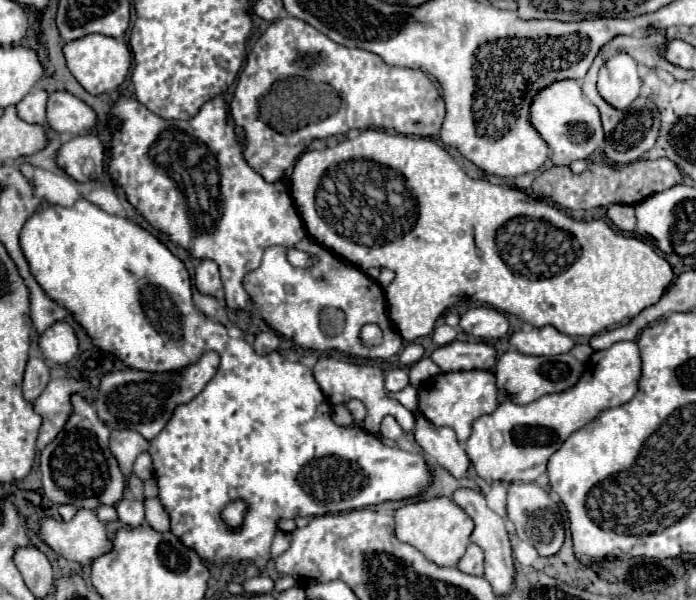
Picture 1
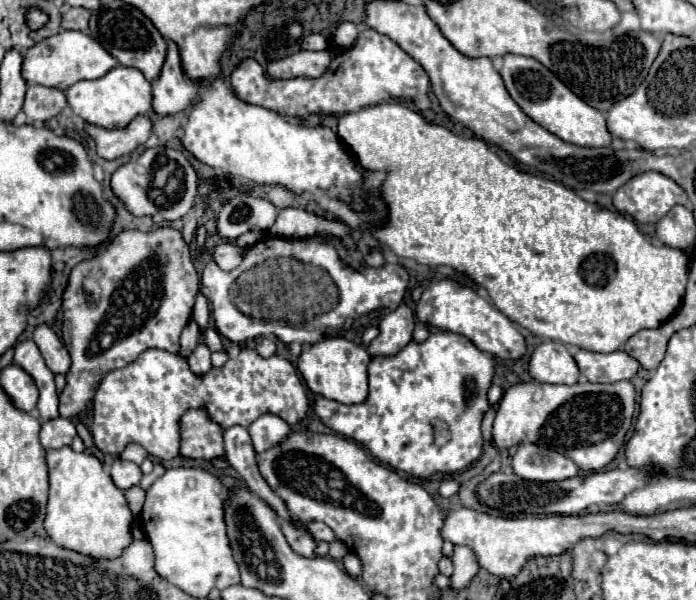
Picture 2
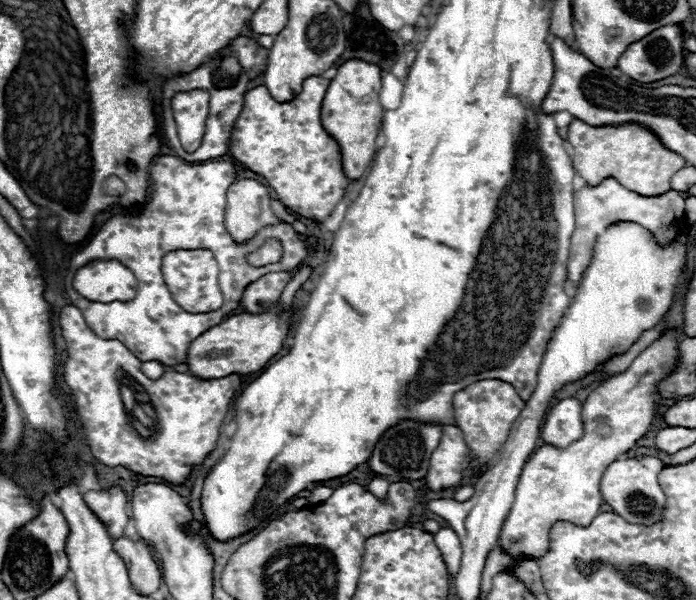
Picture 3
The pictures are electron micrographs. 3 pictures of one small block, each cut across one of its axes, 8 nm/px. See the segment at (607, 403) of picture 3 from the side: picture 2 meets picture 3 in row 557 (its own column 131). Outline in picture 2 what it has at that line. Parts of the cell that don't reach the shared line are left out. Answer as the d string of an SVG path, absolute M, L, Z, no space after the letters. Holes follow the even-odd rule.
M70 446L46 452L50 472L50 498L44 528L48 536L68 548L92 558L114 560L132 542L132 512L126 496L112 482L110 474L102 468L100 460L74 452Z

